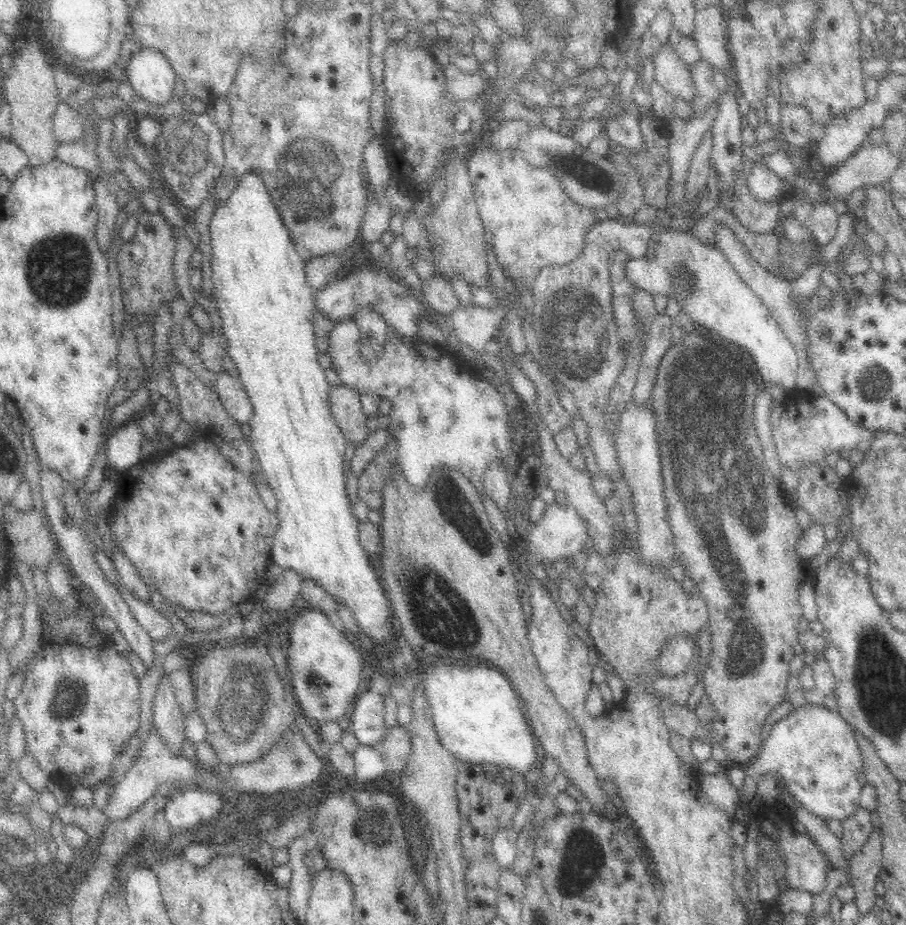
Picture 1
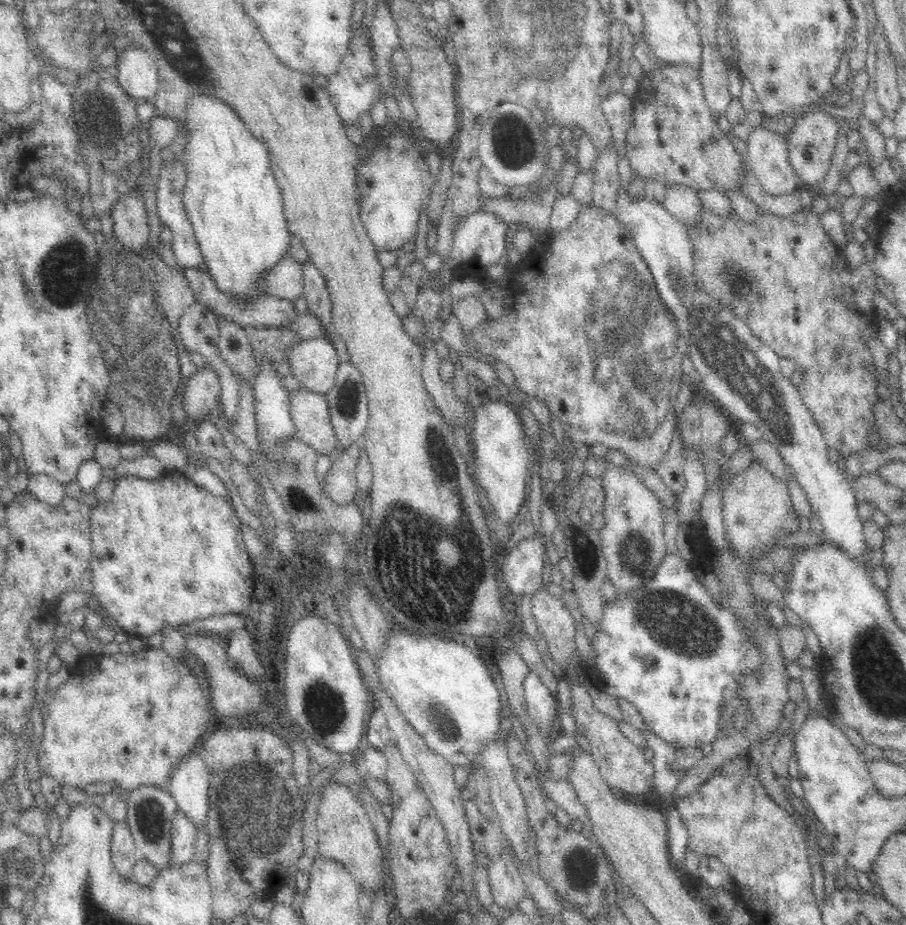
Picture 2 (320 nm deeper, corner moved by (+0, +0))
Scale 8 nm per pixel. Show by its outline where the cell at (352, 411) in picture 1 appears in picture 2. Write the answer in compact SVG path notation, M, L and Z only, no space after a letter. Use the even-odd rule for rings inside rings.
M294 390L290 393L288 409L294 421L294 438L304 442L319 455L333 455L334 431L325 396Z

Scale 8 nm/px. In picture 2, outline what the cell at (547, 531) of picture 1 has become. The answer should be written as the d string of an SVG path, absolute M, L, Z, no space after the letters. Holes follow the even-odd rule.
M544 536L522 540L518 546L511 546L509 554L498 567L498 580L506 584L506 592L522 597L532 596L543 588L542 573L547 545Z

